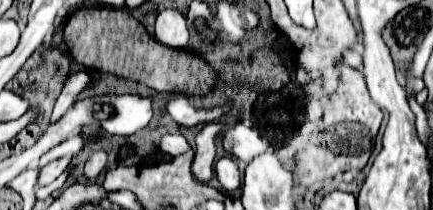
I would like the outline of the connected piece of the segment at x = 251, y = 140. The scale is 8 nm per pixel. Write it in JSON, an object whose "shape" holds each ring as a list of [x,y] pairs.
{"shape":[[[250,120],[238,122],[236,126],[228,128],[222,136],[222,144],[224,144],[224,150],[230,152],[234,158],[238,158],[242,166],[250,164],[254,156],[266,154],[268,148],[272,148],[270,142],[260,136],[260,132]]]}

